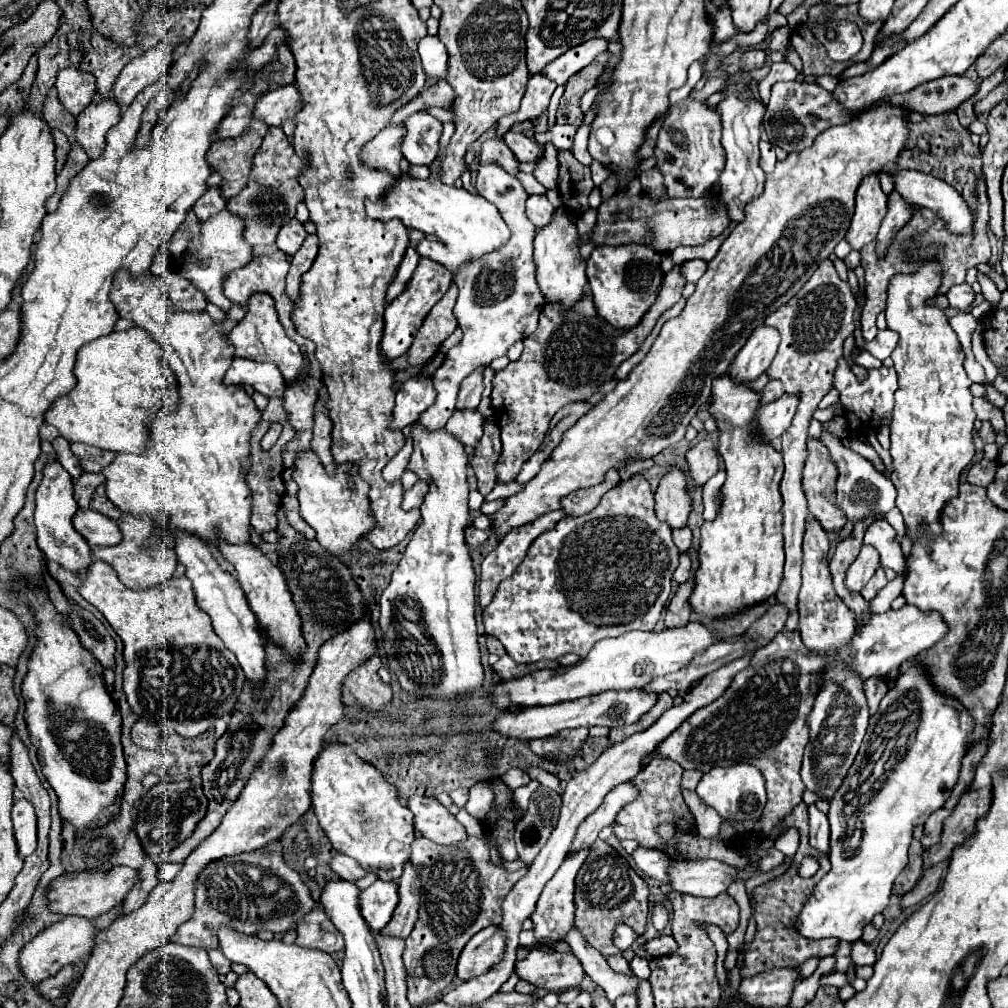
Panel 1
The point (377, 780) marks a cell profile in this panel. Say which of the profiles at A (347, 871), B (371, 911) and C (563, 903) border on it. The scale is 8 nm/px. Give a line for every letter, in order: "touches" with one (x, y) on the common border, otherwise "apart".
A: touches (354, 860)
B: touches (388, 880)
C: apart

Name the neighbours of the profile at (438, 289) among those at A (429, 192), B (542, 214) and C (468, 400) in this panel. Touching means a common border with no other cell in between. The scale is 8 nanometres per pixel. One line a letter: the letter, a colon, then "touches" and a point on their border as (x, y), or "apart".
A: touches (438, 263)
B: apart
C: apart

